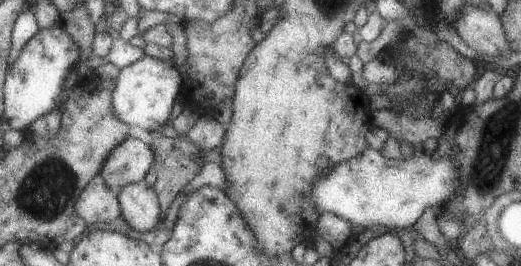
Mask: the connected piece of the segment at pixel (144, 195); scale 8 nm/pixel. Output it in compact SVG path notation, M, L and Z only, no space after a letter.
M146 180L122 189L119 198L124 218L130 226L142 232L159 228L162 214L160 194Z

